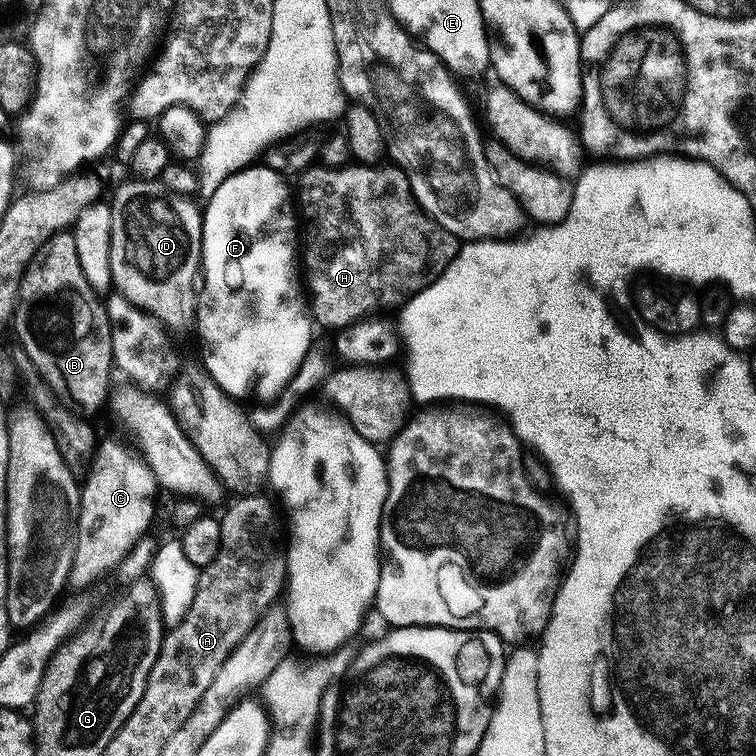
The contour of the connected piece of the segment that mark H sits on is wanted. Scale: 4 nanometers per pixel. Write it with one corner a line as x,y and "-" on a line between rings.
349,162
338,168
313,166
305,168
303,172
299,173
298,180
300,180
298,212
302,217
303,223
304,220
308,223
308,245
306,245
305,248
303,245
302,248
302,272
306,277
306,292
310,297
312,318
319,327
321,324
324,328
339,330
348,327
350,324
355,324
357,320
363,320
371,317
373,314
383,313
380,312
383,308
399,309
401,306
407,304
413,296
418,295
423,288
434,283
436,279
444,273
446,266
450,266
452,259
460,253
462,247
461,241
457,240
454,234
450,234
450,230
446,230
441,226
441,224
416,201
416,196
412,192
412,187
406,178
406,174
402,169
397,168
396,165
391,162
384,162
379,166
361,164
359,162

